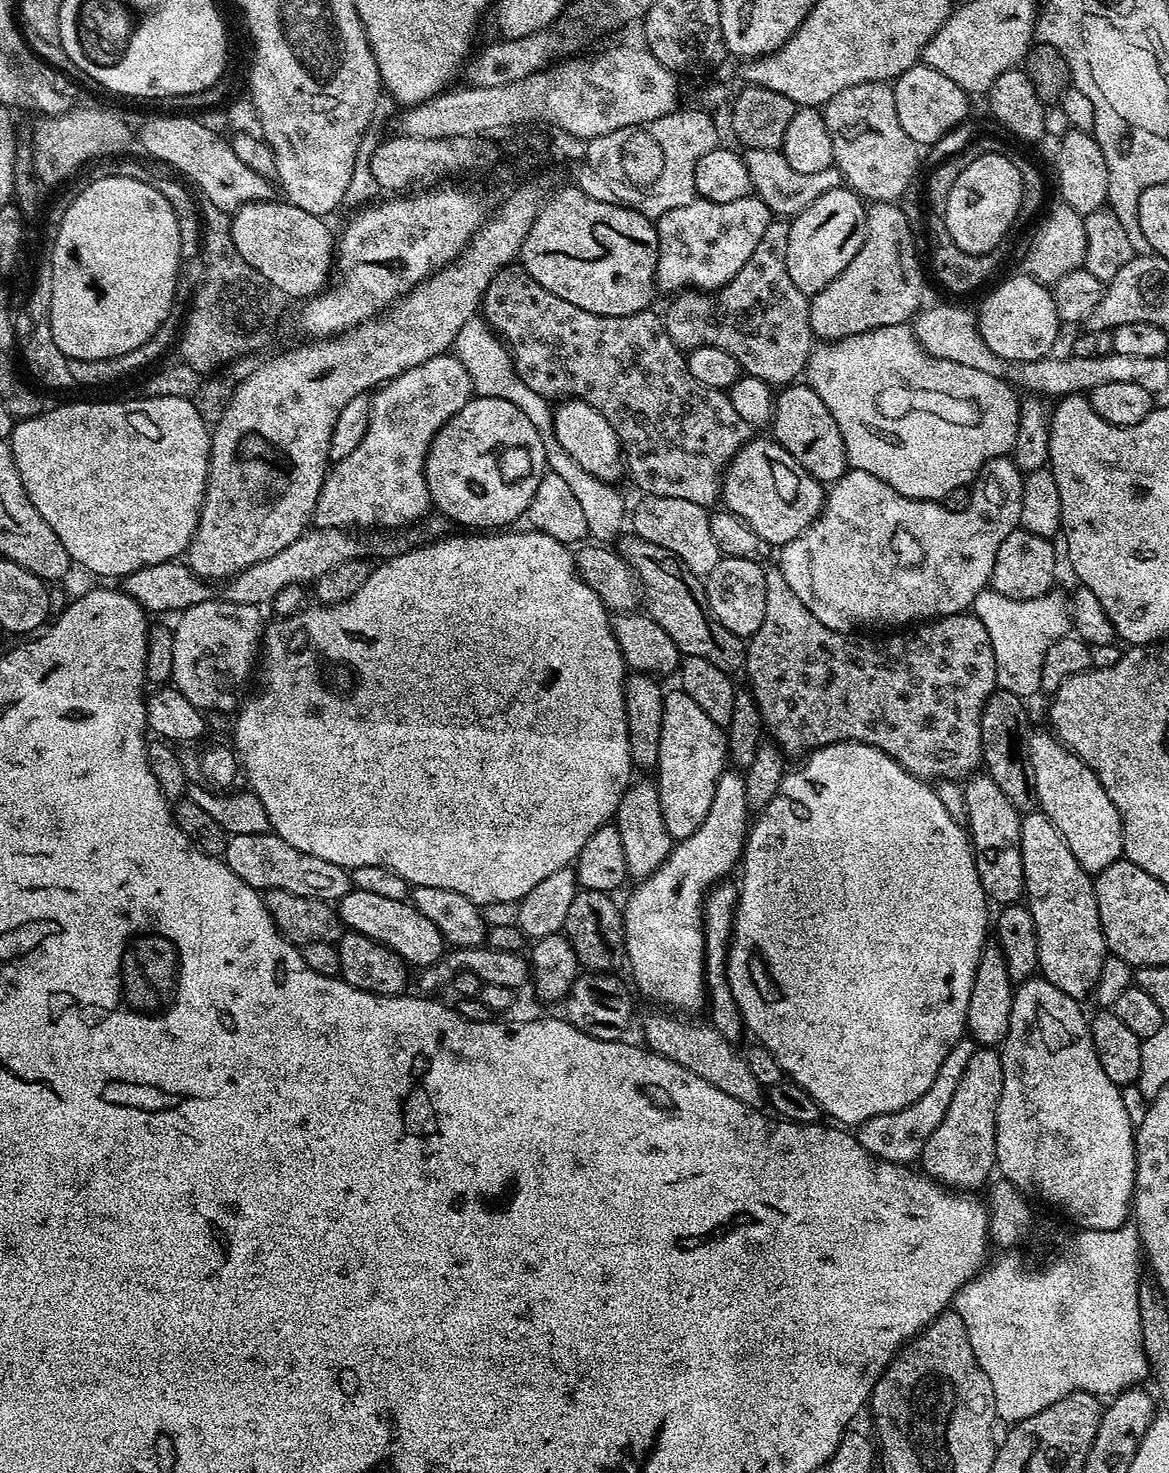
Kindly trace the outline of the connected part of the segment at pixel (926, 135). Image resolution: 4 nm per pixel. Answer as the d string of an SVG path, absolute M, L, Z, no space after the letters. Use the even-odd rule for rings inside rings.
M917 64L897 76L892 93L898 106L898 122L902 122L902 130L906 130L918 146L932 144L942 139L951 128L958 127L968 112L970 101L969 94L950 78L925 64Z

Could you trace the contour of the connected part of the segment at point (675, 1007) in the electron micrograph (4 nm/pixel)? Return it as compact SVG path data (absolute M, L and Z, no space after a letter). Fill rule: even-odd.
M726 770L718 778L716 797L710 806L710 814L685 840L679 841L668 856L628 896L628 905L623 905L624 953L626 968L632 971L636 988L648 1000L653 1000L661 1009L672 1014L688 1014L705 1007L704 990L704 897L719 880L729 875L732 867L741 863L744 841L748 839L750 813L746 802L746 782L736 770Z

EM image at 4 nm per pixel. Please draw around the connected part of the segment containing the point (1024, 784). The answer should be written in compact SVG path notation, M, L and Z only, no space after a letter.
M1003 690L992 693L992 697L982 706L980 719L980 733L982 734L982 761L983 771L994 778L998 790L1010 798L1010 806L1014 806L1021 814L1037 811L1036 794L1030 779L1030 773L1022 759L1022 737L1024 732L1024 704L1019 696Z

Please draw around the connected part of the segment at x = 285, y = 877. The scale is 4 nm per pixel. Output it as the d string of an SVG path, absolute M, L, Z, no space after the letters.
M269 830L262 834L238 834L228 836L222 859L225 864L252 888L257 890L286 890L290 894L302 894L306 898L318 898L329 902L340 901L347 892L353 891L349 869L338 866L334 862L326 862L326 858L318 858L314 854L306 854L294 846L290 846L281 836Z

